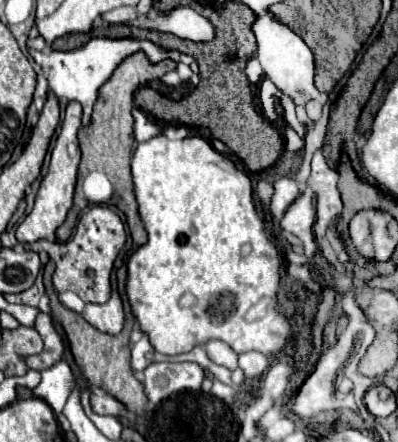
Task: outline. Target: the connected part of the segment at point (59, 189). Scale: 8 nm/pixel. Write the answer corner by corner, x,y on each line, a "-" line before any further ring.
70,101
66,107
62,131
52,149
52,161
50,161
48,175
44,177
44,181
40,185
34,209
30,211
30,215
26,215
24,223
20,223
20,227
16,229
16,239
20,243
34,243
38,239
56,241
56,229
64,223
66,213
72,207
72,195
74,195
76,173
78,173
78,163
80,163
80,147
78,147
78,129
80,127
82,127
82,107
78,101

